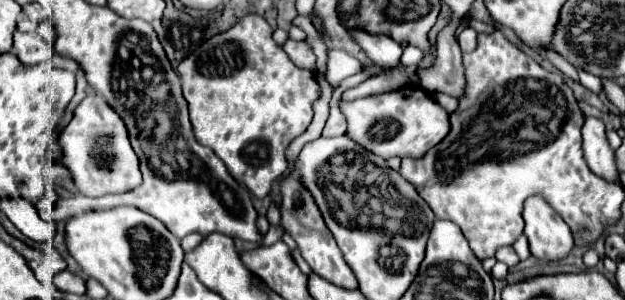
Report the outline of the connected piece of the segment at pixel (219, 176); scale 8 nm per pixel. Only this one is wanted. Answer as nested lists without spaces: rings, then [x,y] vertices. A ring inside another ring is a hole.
[[[173,71],[173,79],[167,77],[167,81],[171,83],[171,93],[175,97],[175,101],[179,103],[179,113],[181,113],[181,137],[185,139],[189,153],[175,153],[175,159],[167,161],[161,165],[161,169],[153,167],[153,161],[147,161],[147,147],[145,143],[137,137],[137,129],[135,129],[135,121],[127,121],[127,129],[129,129],[129,137],[131,137],[131,145],[141,161],[141,173],[143,173],[143,183],[141,187],[137,187],[135,191],[129,193],[121,193],[121,195],[105,195],[99,199],[89,199],[89,197],[73,197],[73,199],[61,199],[55,205],[47,205],[45,209],[39,207],[39,201],[35,201],[33,205],[37,207],[39,215],[43,219],[47,219],[49,223],[57,225],[61,221],[65,221],[67,217],[79,215],[79,213],[87,213],[87,211],[95,211],[95,209],[113,209],[119,205],[131,205],[137,207],[153,217],[157,217],[159,221],[165,223],[165,227],[177,237],[183,239],[185,235],[191,233],[199,233],[203,237],[207,237],[209,233],[223,233],[229,237],[241,237],[245,241],[253,241],[253,243],[261,243],[261,235],[255,227],[257,221],[257,211],[251,203],[251,195],[245,187],[239,187],[237,181],[227,173],[223,161],[209,149],[203,147],[195,141],[193,137],[193,129],[189,123],[189,115],[187,115],[187,101],[181,97],[181,81],[179,75],[175,75]]]

